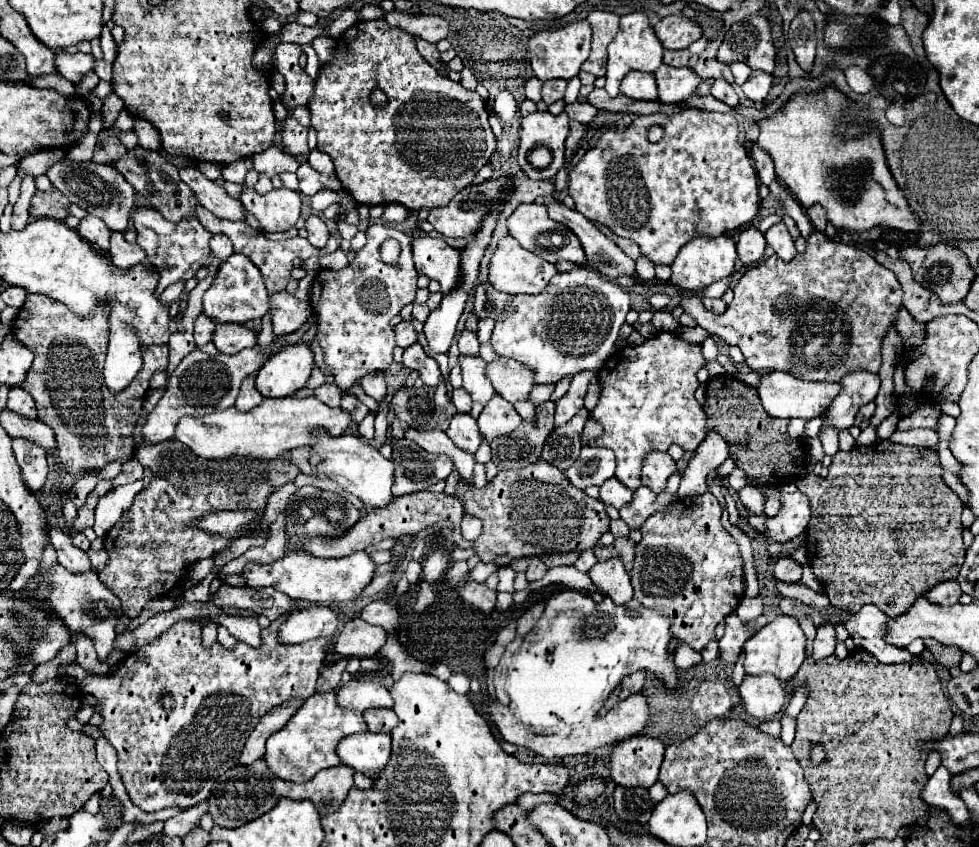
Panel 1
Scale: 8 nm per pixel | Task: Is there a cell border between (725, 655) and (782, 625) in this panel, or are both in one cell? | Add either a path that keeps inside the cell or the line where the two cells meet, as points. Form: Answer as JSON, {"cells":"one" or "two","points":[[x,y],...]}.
{"cells":"two","points":[[743,654],[744,643],[752,635],[760,631],[762,627],[765,627],[769,620]]}

